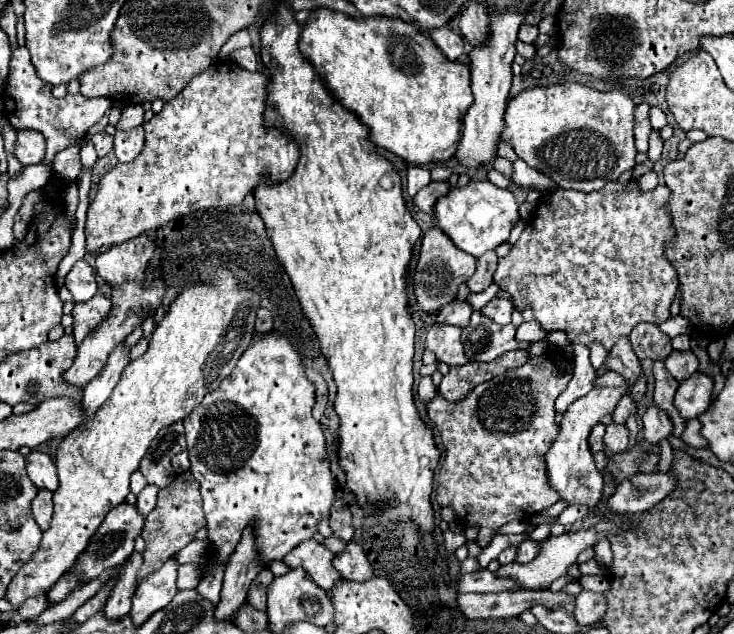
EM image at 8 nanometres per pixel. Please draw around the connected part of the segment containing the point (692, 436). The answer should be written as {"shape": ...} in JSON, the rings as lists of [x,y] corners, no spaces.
{"shape":[[[689,419],[689,421],[685,421],[685,431],[681,433],[681,441],[683,441],[685,445],[689,445],[689,447],[705,447],[705,439],[701,437],[699,429],[701,429],[699,419]]]}

